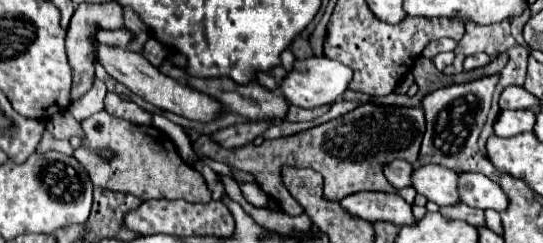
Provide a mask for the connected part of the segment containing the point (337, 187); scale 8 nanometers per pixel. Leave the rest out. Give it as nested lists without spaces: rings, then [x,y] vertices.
[[[361,103],[351,113],[337,117],[319,127],[307,129],[303,133],[281,137],[273,141],[263,141],[261,145],[239,147],[239,151],[223,151],[223,147],[215,147],[207,135],[201,135],[201,147],[193,147],[199,157],[207,157],[213,161],[227,163],[231,169],[251,173],[261,189],[271,195],[271,199],[287,213],[301,215],[303,207],[289,195],[281,181],[283,165],[291,167],[311,167],[317,169],[325,179],[323,197],[329,201],[341,201],[347,195],[359,191],[383,191],[383,193],[399,193],[383,175],[383,167],[393,159],[405,159],[409,163],[417,161],[419,143],[423,137],[425,117],[419,107],[395,107],[395,105],[375,105]]]

